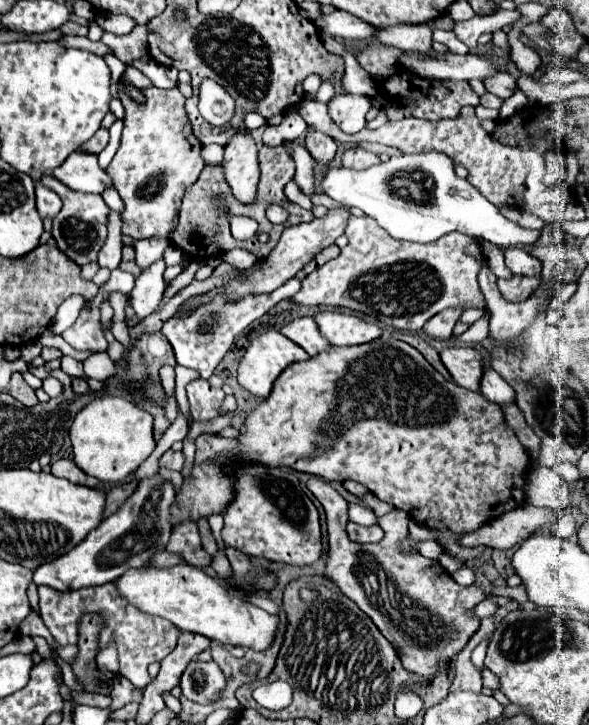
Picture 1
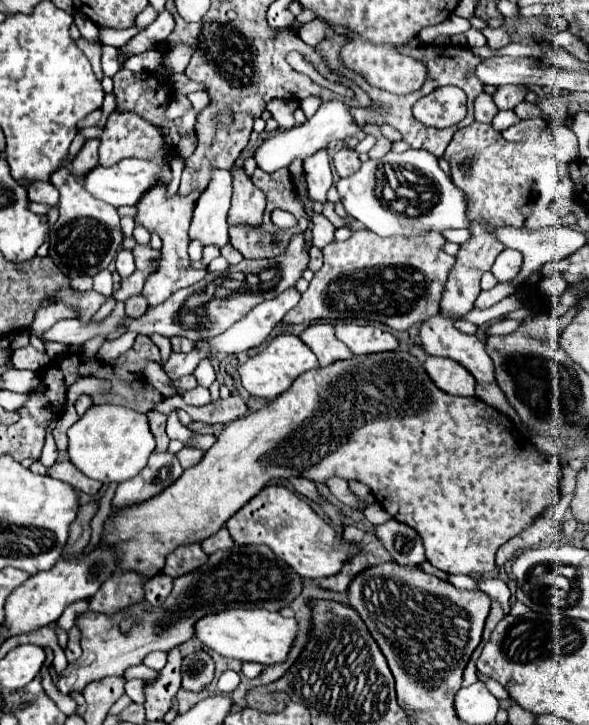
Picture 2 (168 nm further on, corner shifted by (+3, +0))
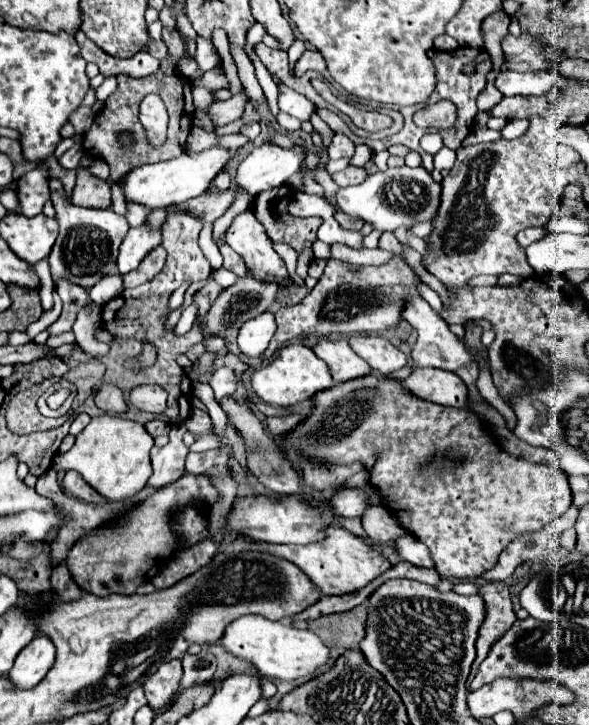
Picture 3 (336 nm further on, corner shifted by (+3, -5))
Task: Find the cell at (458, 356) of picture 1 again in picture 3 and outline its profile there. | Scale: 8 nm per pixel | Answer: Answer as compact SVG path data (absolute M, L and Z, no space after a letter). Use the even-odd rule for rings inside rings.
M414 369L408 379L402 381L402 389L410 395L446 407L466 407L468 387L464 381L444 369Z

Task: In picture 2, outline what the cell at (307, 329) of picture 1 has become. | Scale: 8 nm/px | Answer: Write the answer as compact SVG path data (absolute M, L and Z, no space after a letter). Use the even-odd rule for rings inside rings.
M328 322L310 324L300 334L300 340L306 342L306 346L320 360L320 364L330 364L334 360L344 360L344 358L348 358L352 354L350 348L334 336L334 328Z

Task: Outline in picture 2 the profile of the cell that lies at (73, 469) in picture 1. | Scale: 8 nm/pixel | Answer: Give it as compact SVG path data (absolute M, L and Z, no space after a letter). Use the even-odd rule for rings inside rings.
M66 460L66 462L56 462L54 466L50 466L50 468L48 468L48 476L58 478L58 480L62 480L62 482L68 482L68 484L74 486L76 490L82 490L82 492L86 492L86 494L90 494L90 496L98 494L98 490L102 488L102 482L84 476L84 474L82 474L72 462L68 462L68 460Z

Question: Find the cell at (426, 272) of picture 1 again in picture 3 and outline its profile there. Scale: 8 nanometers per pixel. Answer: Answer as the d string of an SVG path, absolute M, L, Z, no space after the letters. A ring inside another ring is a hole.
M398 255L386 265L380 267L362 267L358 273L346 271L352 265L346 265L342 261L330 259L326 263L324 275L320 277L318 285L310 291L310 295L294 307L280 307L276 311L276 333L268 345L268 349L262 353L262 361L270 359L286 341L292 341L296 337L316 335L316 337L332 337L332 335L354 335L354 333L374 333L392 329L398 325L402 315L402 303L418 295L414 281L418 275L402 261Z

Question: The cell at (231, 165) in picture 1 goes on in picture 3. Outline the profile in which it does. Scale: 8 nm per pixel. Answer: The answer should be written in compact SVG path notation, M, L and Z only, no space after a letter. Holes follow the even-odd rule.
M252 211L240 213L228 233L226 243L244 259L248 273L262 283L282 283L288 279L284 261L272 249L272 241L266 235L264 225L254 217Z

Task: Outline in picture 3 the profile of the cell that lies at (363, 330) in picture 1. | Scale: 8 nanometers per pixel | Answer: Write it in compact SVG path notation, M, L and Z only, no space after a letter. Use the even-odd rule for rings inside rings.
M352 335L348 343L378 373L388 375L396 369L402 369L408 363L408 357L398 347L394 347L388 339Z

